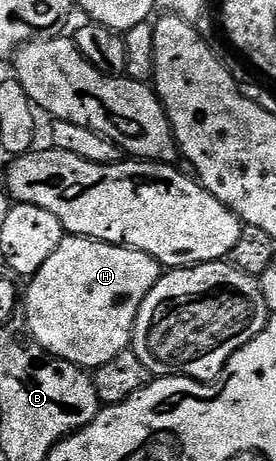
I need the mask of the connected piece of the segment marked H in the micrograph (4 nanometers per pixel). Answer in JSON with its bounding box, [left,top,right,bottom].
[25,237,161,368]

